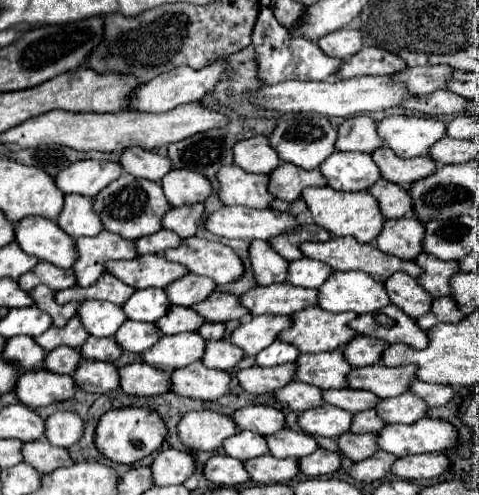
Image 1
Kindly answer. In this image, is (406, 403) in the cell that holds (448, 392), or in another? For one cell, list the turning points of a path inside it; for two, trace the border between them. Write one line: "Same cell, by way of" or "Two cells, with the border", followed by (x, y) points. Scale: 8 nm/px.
Two cells, with the border (409, 390), (412, 393), (414, 393), (415, 396), (421, 397), (426, 402), (426, 405), (429, 408)

